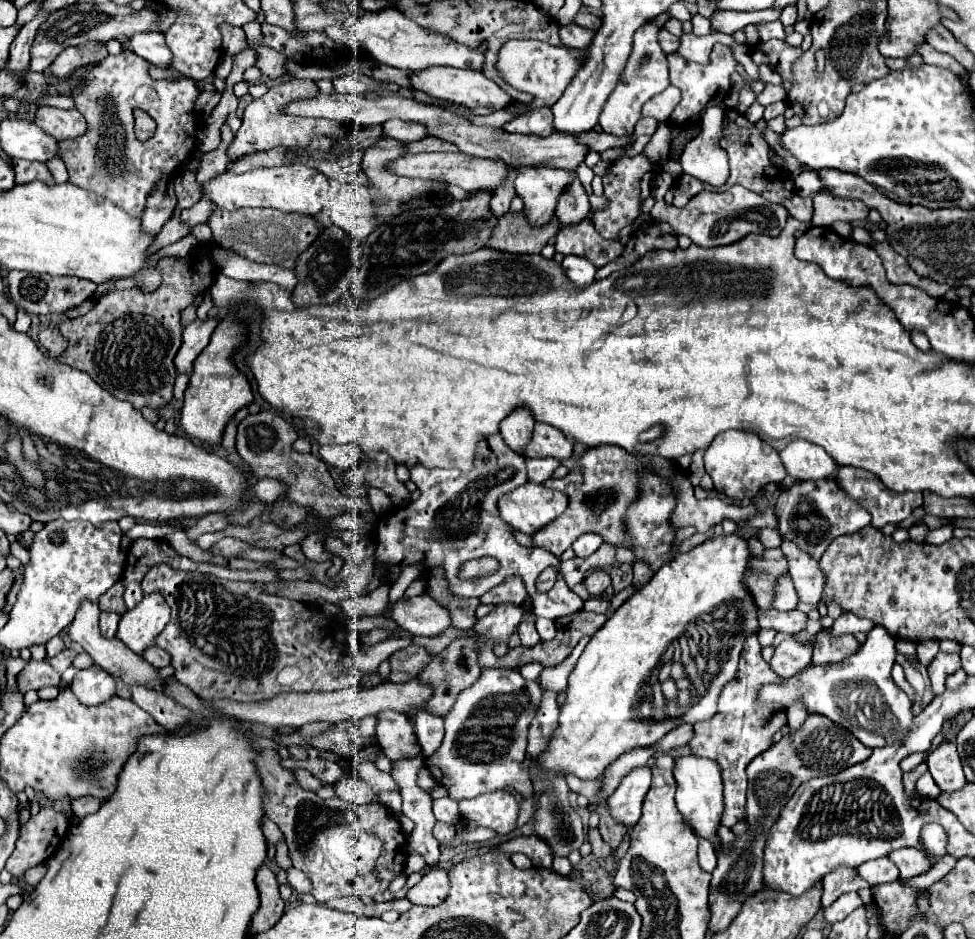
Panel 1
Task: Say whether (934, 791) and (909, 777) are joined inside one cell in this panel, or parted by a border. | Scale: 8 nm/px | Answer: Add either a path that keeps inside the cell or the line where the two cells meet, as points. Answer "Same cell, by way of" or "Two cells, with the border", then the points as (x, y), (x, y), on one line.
Two cells, with the border (917, 795), (917, 790), (915, 787), (916, 782), (918, 781), (918, 778), (922, 776), (922, 774), (925, 774), (928, 771)

